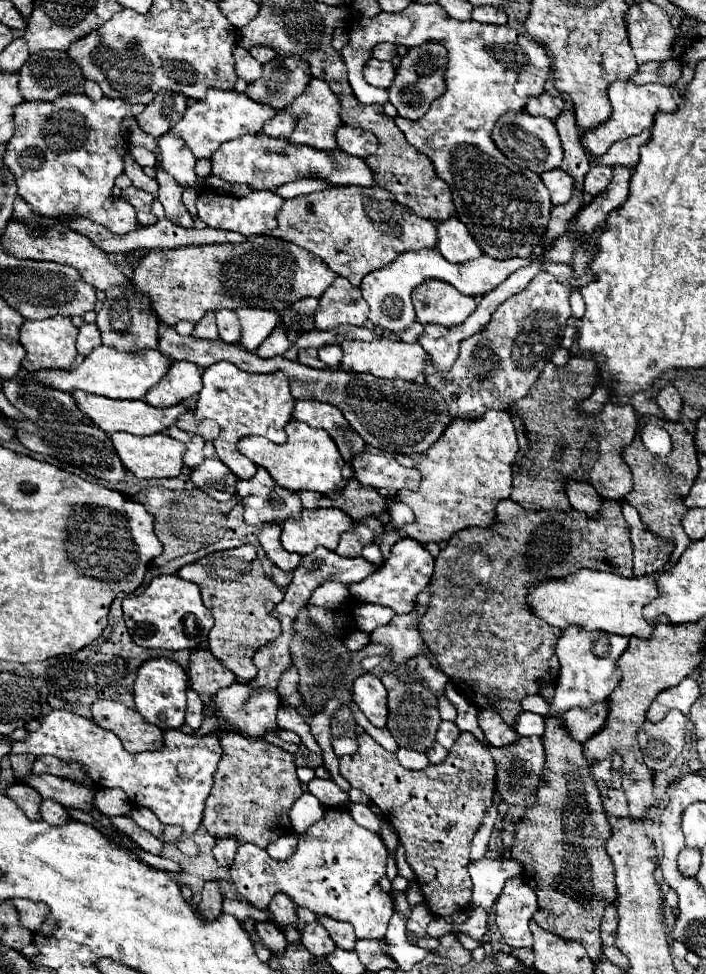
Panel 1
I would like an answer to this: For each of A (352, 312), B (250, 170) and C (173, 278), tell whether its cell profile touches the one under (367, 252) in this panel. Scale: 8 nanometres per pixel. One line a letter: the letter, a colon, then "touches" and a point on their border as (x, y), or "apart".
A: touches (348, 281)
B: touches (354, 184)
C: touches (315, 255)

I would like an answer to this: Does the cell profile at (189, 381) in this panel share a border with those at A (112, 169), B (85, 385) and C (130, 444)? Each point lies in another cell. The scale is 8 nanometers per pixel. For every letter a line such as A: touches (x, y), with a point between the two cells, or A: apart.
A: apart
B: touches (159, 380)
C: apart

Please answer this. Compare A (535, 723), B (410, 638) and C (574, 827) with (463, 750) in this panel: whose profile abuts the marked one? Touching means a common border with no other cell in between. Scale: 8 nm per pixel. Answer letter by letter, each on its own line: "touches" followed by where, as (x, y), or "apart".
A: apart
B: apart
C: apart

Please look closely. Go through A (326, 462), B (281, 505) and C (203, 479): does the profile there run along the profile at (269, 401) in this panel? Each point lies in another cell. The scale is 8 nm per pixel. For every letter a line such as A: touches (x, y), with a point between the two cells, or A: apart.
A: touches (263, 437)
B: touches (250, 477)
C: touches (227, 466)

